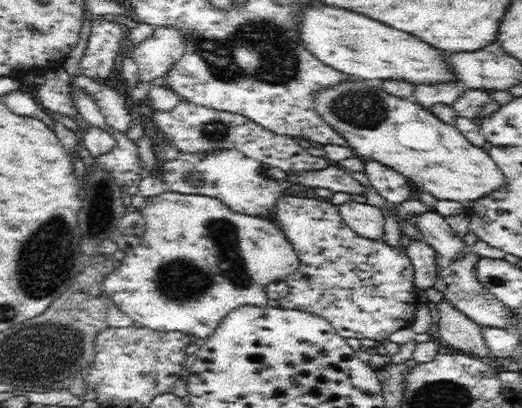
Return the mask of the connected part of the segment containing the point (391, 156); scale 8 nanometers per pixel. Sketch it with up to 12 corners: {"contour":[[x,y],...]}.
{"contour":[[353,78],[317,113],[438,200],[505,186],[487,150],[414,99]]}

